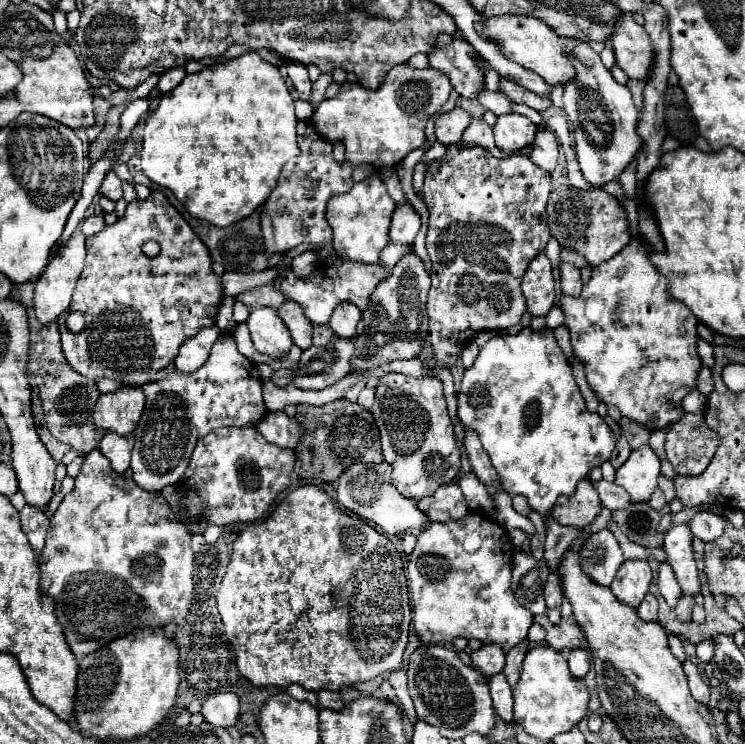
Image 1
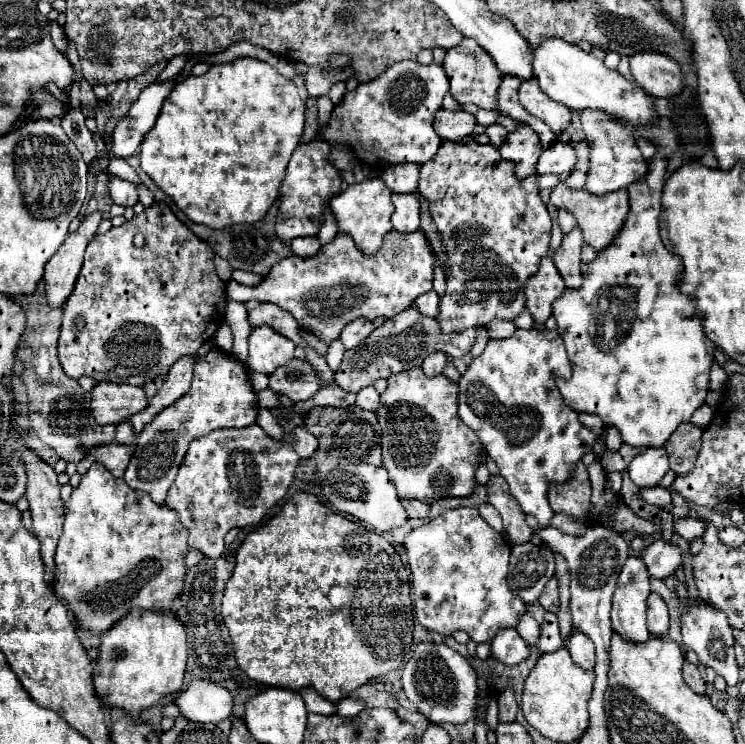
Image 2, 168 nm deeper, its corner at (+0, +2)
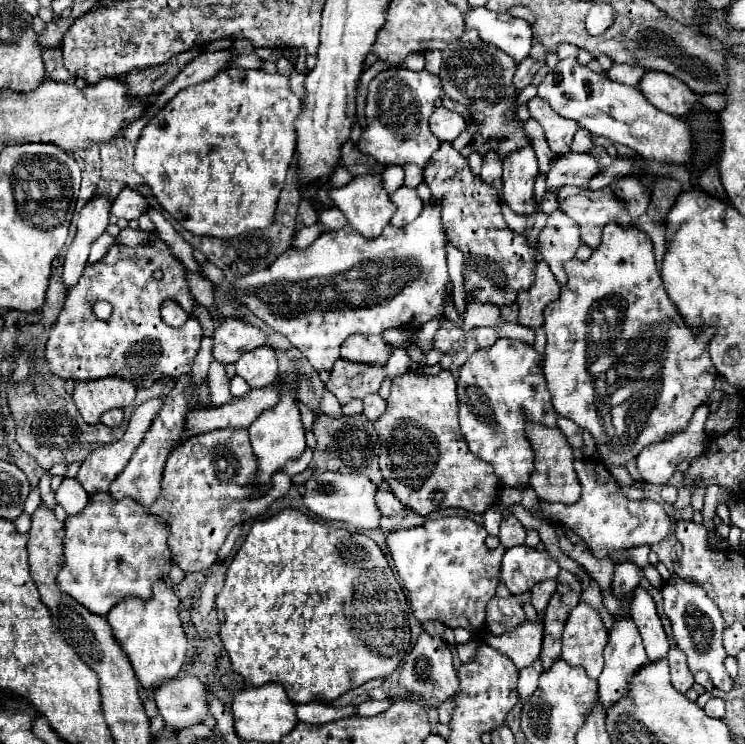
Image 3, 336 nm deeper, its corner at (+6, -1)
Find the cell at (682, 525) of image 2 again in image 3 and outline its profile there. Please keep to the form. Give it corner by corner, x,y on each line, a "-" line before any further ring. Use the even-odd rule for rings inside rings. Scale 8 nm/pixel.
595,459
575,461
575,471
581,483
581,499
573,505
539,501
539,507
545,513
545,517
571,527
597,557
605,557
615,549
631,549
639,545
661,543
675,527
675,521
663,511
661,503
649,499
631,501
619,495
617,481
611,477
603,463
597,463

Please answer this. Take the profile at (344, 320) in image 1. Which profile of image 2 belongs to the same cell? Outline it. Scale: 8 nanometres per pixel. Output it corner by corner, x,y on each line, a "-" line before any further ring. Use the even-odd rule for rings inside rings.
353,320
351,324
347,324
347,328
343,328
341,332
341,342
343,346
349,350
349,348
355,348
359,342
363,342
369,334
373,332
373,324
369,324
367,320

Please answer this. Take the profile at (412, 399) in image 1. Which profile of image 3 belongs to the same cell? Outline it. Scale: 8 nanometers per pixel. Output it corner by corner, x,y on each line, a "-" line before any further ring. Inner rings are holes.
407,371
393,379
391,395
387,399
387,409
375,423
375,431
381,439
379,443
379,467
391,493
411,511
419,515
429,515
431,511
445,507
461,507
467,511
483,513
495,503
499,479
493,473
491,463
477,459
473,455
459,431
457,423
457,393
455,377
451,371
441,371
439,375
417,375

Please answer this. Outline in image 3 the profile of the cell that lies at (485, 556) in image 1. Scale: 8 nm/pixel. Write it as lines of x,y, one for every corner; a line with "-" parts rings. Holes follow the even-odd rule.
449,515
449,517
437,517
429,519
419,527
411,529
401,529
393,531
387,537
387,547
393,555
397,573
401,577
403,587
407,589
411,612
417,617
419,623
425,621
441,621
443,625
457,629
475,629
475,631
487,631
485,623
485,605
489,599
495,597
497,585
499,585
499,569
501,569
501,559
505,553
505,547
489,549
485,545
487,531
483,525
477,525
475,521
459,515

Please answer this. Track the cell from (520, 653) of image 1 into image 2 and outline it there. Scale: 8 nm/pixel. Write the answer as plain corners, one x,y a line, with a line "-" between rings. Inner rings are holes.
505,690
503,694
499,694
497,702
499,702
499,722
515,722
515,714
519,710
515,694
511,690

